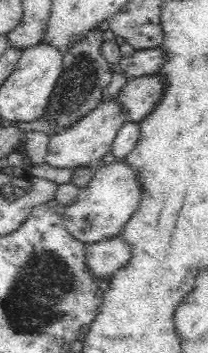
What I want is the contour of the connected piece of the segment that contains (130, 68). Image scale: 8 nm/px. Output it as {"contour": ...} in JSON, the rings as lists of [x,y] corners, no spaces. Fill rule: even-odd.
{"contour":[[[160,48],[135,50],[132,57],[123,57],[113,64],[113,71],[122,71],[130,79],[158,74],[166,63],[166,54]]]}

